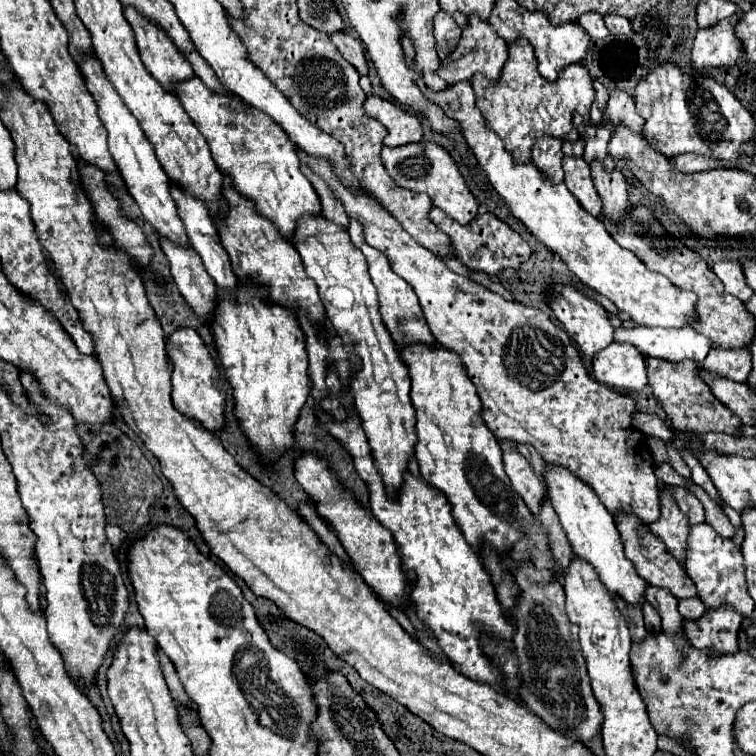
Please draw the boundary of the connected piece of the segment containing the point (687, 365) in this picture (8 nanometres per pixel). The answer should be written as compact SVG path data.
M647 357L647 373L649 373L649 385L653 389L653 397L665 409L675 431L695 431L697 435L717 431L717 433L739 435L737 429L741 425L741 419L709 391L709 385L699 375L697 363L693 363L691 359L671 363L665 359Z

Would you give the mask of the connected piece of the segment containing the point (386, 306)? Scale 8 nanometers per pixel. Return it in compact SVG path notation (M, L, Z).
M351 219L351 225L349 225L349 235L351 235L351 241L357 249L363 251L363 255L367 257L367 263L369 263L369 275L373 279L373 285L377 287L377 295L379 295L379 303L381 303L381 317L383 317L383 323L385 327L389 329L393 341L397 343L397 351L401 353L405 347L411 347L411 345L417 345L417 343L423 343L423 345L429 345L429 347L435 347L437 341L431 333L431 329L427 327L427 321L423 317L423 309L419 305L419 299L415 295L415 291L411 289L409 283L405 283L405 279L401 279L399 275L393 273L387 257L377 251L377 249L371 249L371 245L367 245L365 237L363 237L363 229L357 221Z

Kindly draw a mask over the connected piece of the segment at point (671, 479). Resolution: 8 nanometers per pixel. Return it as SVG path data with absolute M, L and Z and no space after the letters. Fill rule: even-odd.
M661 463L659 467L655 467L655 477L665 485L681 485L681 487L685 487L683 477L679 473L675 473L669 463Z

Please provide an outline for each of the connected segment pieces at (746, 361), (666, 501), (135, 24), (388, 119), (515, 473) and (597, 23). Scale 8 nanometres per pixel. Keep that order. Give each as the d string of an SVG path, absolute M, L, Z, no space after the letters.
M711 349L707 359L701 363L705 373L725 377L737 383L745 383L751 371L751 353L749 351L719 351Z
M665 491L661 493L663 499L663 513L659 521L655 521L649 529L655 537L659 537L667 551L675 555L675 559L685 567L685 557L687 557L687 537L689 537L689 523L687 517L679 511L675 499L667 495Z
M131 7L125 9L125 17L135 31L143 65L169 93L175 95L175 85L195 75L191 63L179 53L173 41L153 21L135 13L135 9Z
M371 95L365 99L363 109L369 117L377 119L379 123L383 123L387 127L389 133L383 139L383 145L399 147L399 145L407 145L413 141L421 141L423 127L419 123L419 119L415 115L403 111L395 103L389 103L381 97Z
M501 439L499 447L503 451L505 473L511 479L513 489L523 497L523 501L527 501L527 507L531 507L531 511L537 513L539 511L539 501L543 499L545 487L541 485L541 481L533 473L527 459L523 455L519 455L517 443L513 443L511 439Z
M593 11L583 15L583 19L579 19L579 25L591 35L591 39L605 39L609 35L609 29L607 29L603 17L599 17Z

